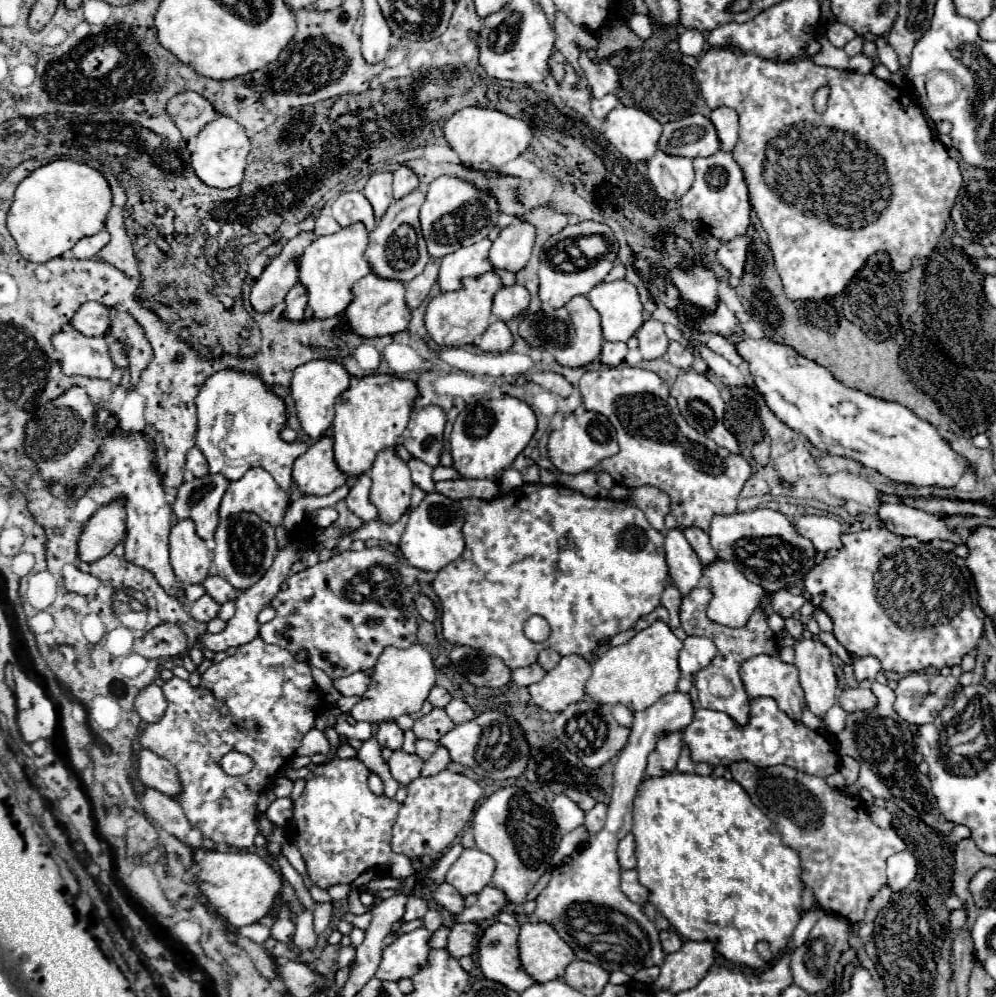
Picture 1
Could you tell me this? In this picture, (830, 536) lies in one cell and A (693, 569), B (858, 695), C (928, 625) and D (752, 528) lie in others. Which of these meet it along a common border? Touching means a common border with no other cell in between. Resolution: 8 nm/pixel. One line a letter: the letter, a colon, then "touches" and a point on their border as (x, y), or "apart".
A: apart
B: apart
C: touches (839, 546)
D: touches (806, 538)

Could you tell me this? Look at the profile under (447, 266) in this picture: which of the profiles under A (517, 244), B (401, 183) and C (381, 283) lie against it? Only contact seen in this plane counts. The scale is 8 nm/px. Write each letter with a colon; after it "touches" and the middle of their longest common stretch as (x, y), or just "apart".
A: touches (488, 256)
B: apart
C: apart

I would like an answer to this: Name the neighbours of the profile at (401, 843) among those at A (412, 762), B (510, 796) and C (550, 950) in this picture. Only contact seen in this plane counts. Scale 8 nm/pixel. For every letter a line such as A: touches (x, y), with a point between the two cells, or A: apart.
A: touches (412, 780)
B: touches (474, 809)
C: apart

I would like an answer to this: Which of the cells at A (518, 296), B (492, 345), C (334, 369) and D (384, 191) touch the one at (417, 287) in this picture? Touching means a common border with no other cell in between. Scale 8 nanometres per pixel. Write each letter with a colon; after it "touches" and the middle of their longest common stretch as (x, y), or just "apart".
A: apart
B: apart
C: apart
D: apart

